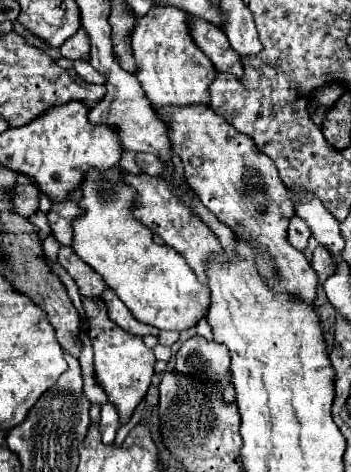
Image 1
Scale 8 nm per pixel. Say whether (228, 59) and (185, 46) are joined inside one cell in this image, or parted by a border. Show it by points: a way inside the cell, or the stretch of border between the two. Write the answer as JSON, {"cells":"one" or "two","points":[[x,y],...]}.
{"cells":"two","points":[[190,16],[191,35],[199,49],[213,62],[218,72]]}

